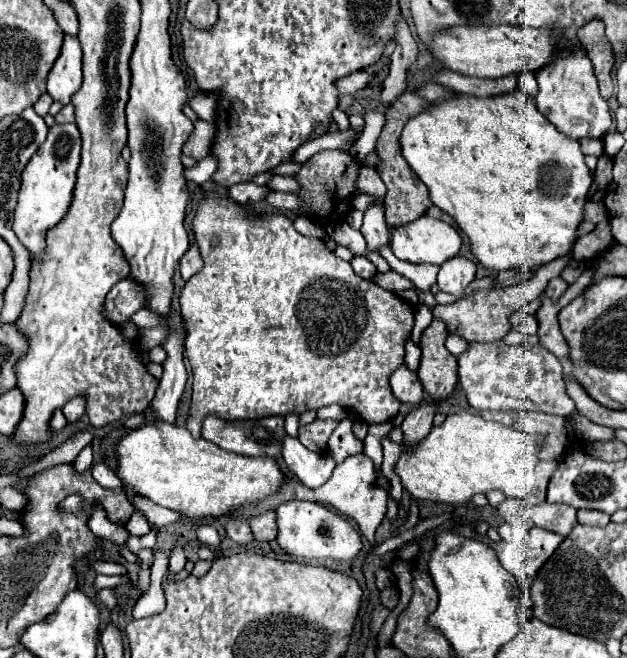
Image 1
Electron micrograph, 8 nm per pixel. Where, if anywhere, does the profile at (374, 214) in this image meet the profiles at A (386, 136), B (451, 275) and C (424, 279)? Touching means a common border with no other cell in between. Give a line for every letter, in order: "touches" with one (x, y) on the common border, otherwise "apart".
A: touches (384, 213)
B: apart
C: touches (381, 246)

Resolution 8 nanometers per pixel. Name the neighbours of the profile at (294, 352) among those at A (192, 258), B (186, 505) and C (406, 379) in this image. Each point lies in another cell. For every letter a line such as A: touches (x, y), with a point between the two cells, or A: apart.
A: touches (201, 258)
B: touches (191, 433)
C: touches (389, 383)

